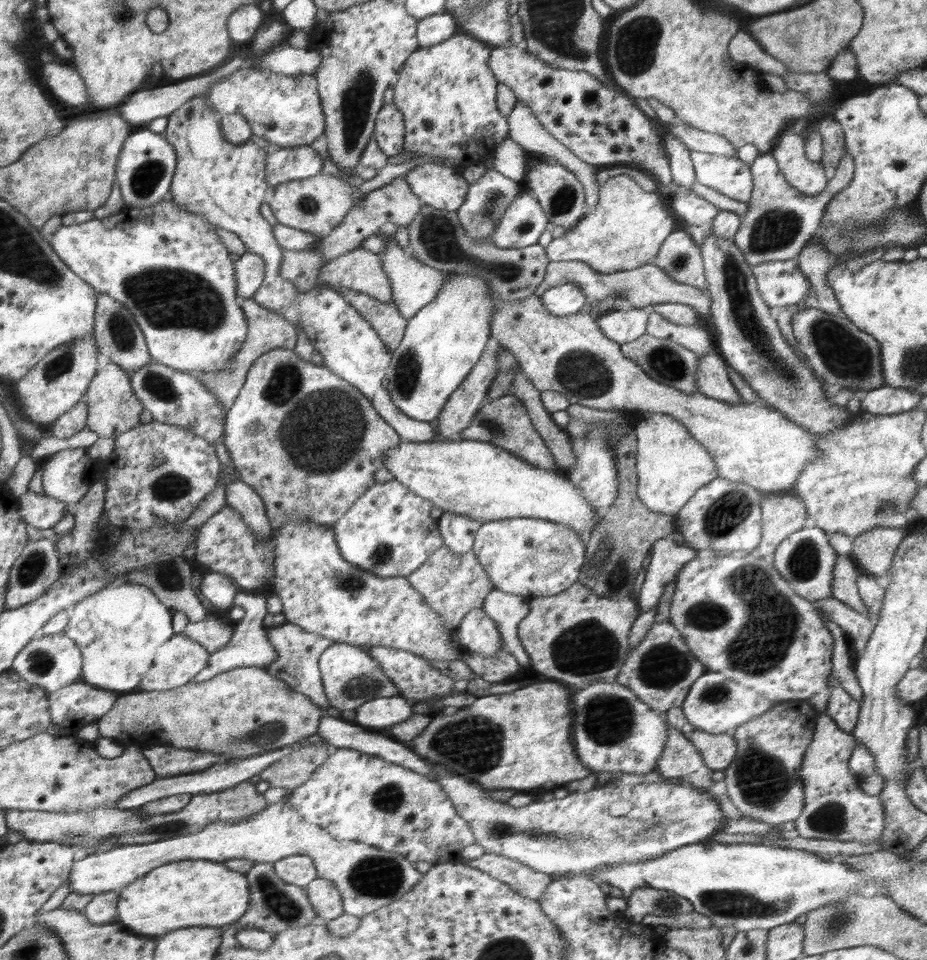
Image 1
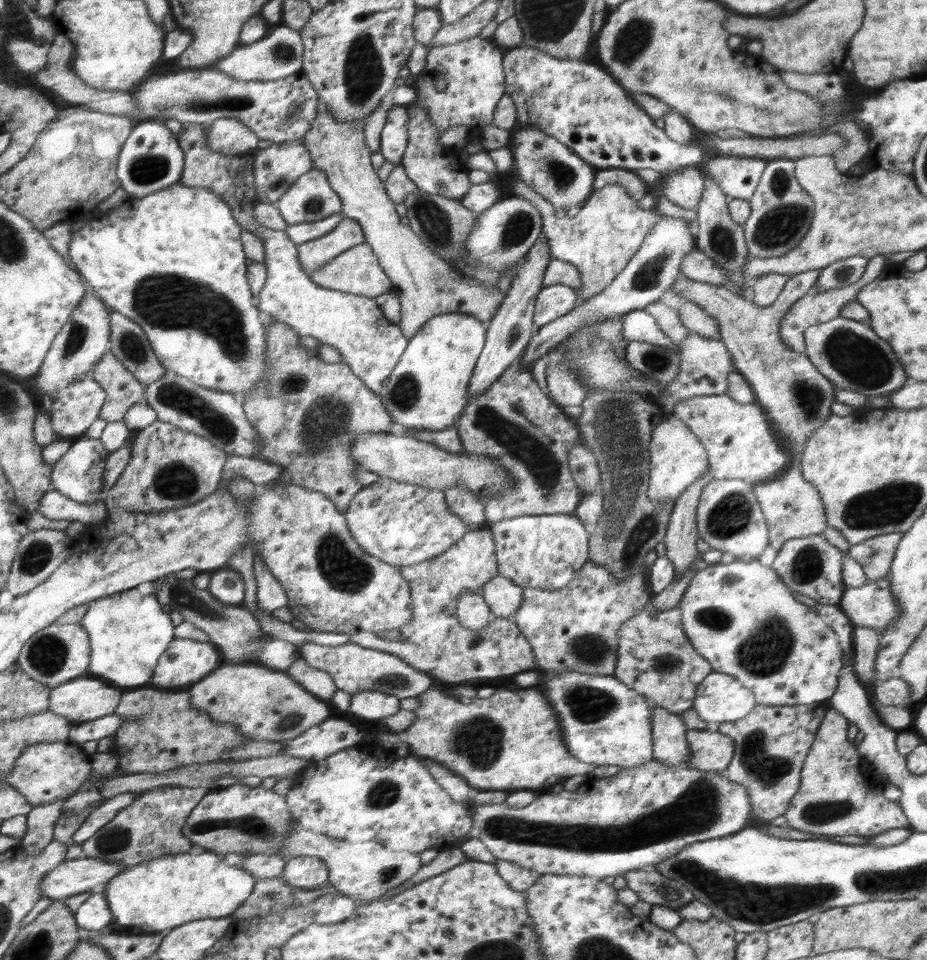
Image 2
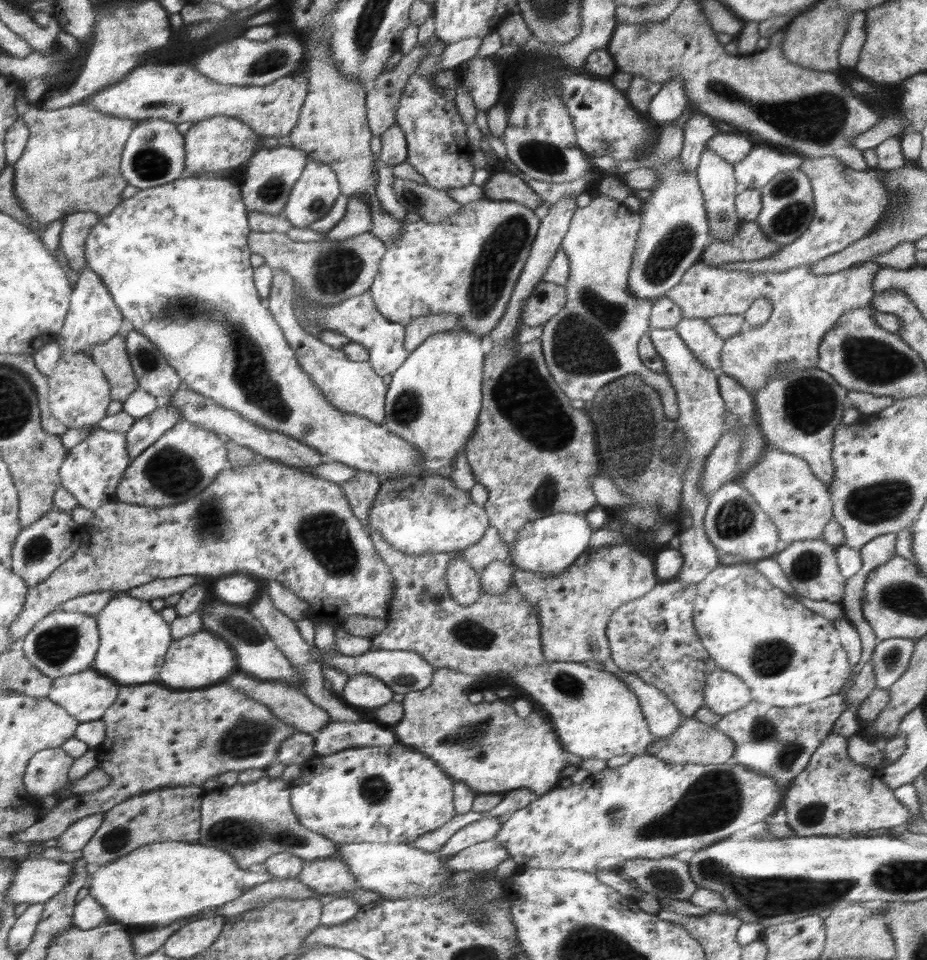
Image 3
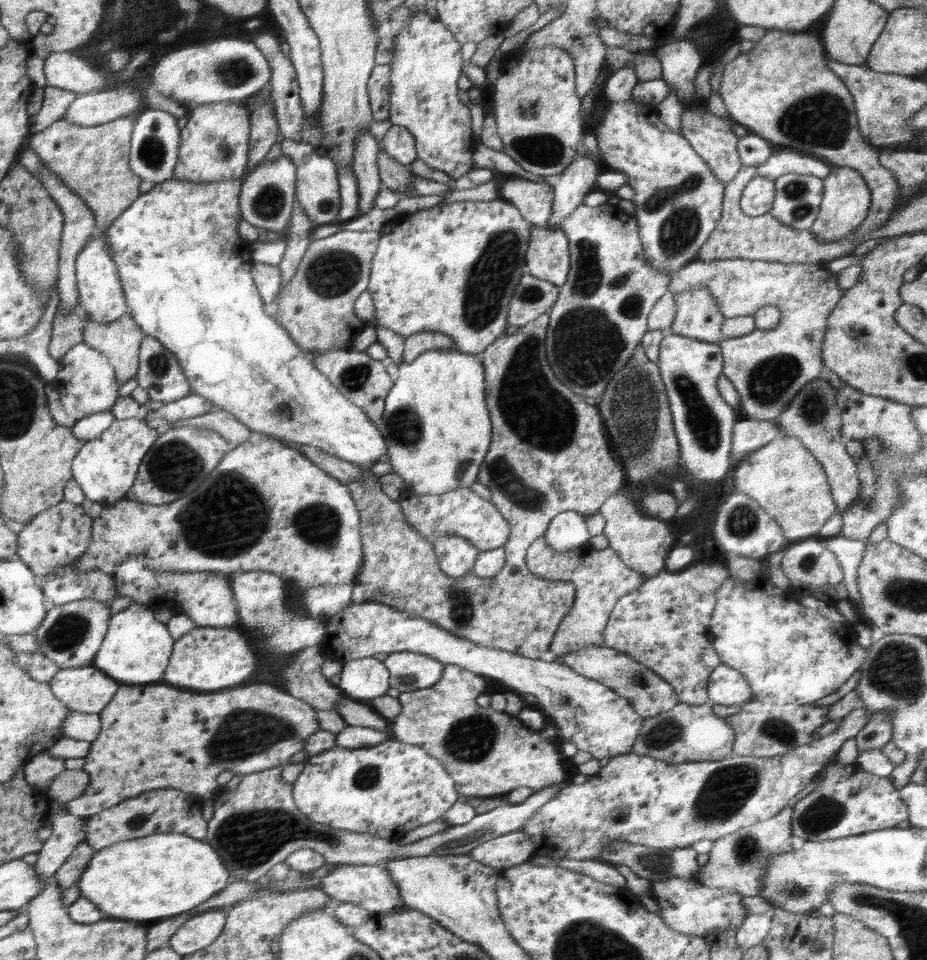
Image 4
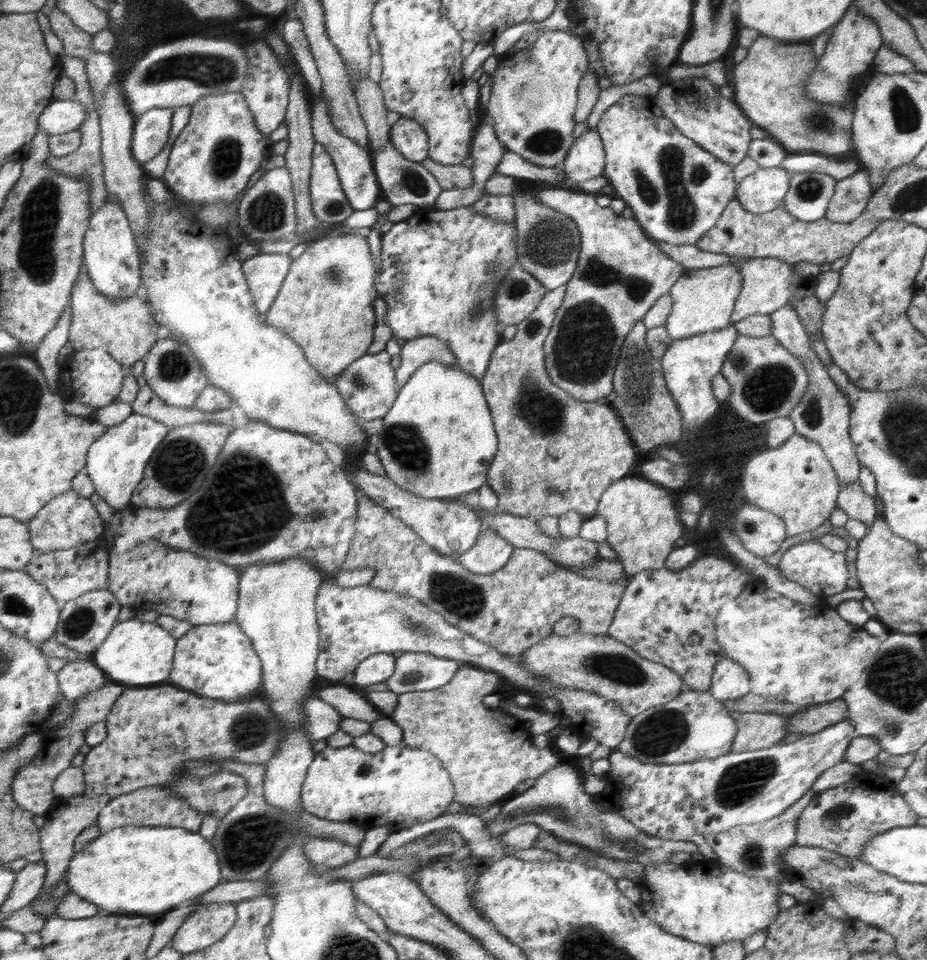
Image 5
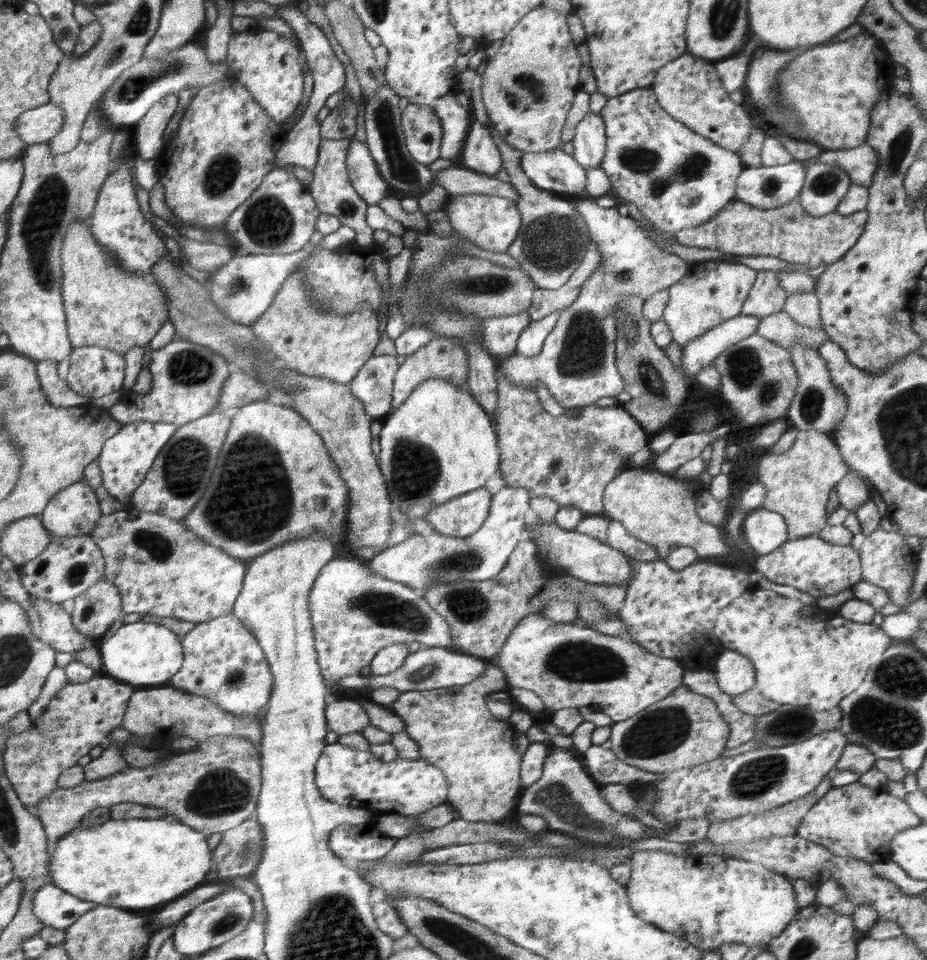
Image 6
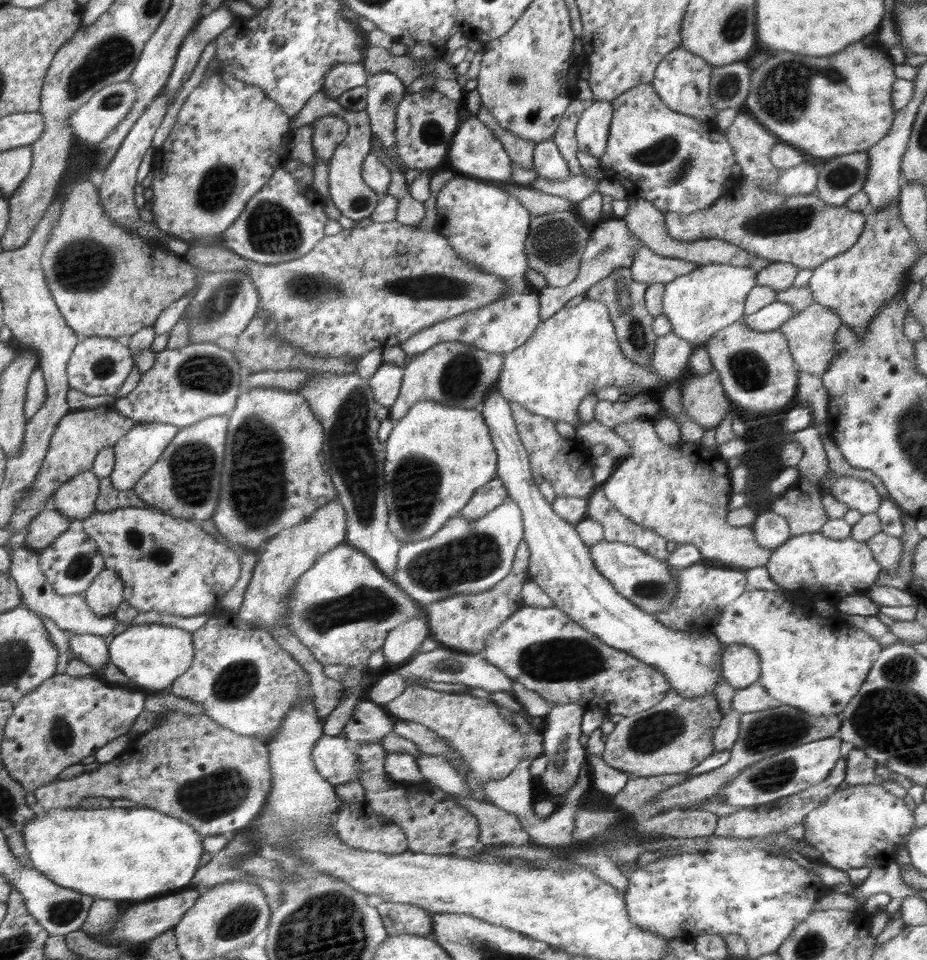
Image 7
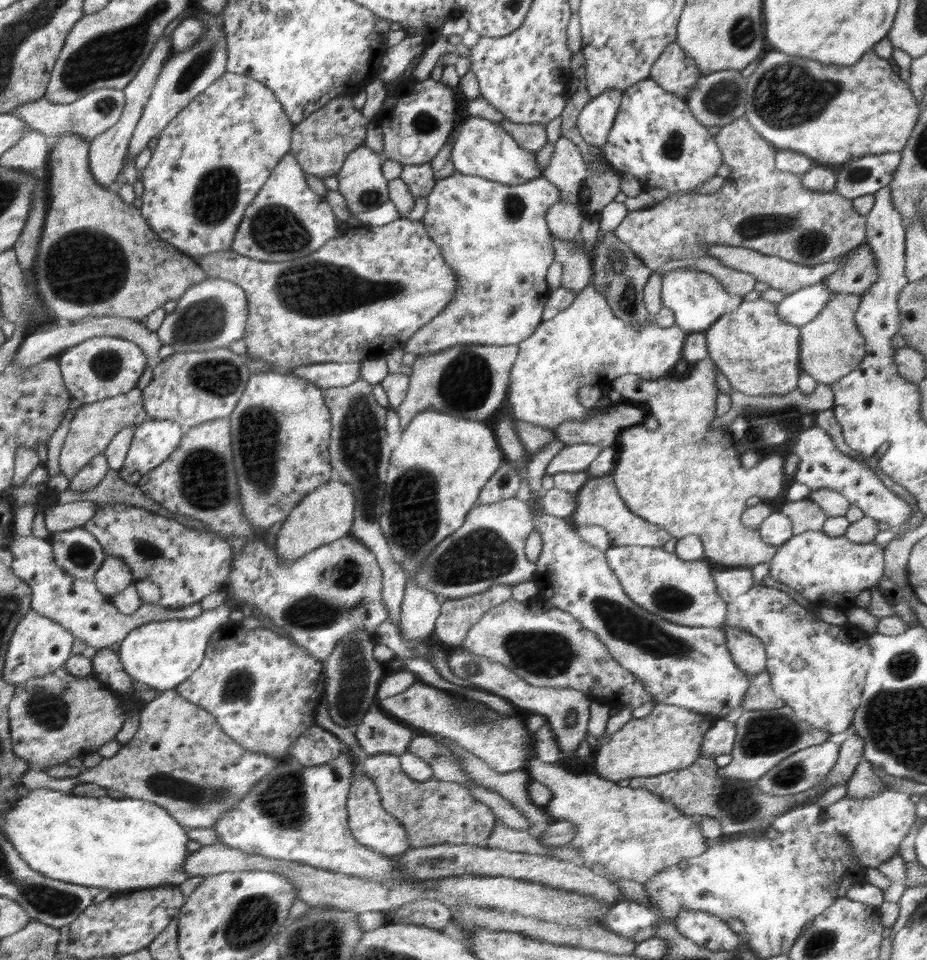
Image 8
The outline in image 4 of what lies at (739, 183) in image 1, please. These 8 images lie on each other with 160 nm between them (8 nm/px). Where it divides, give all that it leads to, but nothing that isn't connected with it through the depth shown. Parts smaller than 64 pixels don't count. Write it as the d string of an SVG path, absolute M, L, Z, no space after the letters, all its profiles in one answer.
M784 150L772 153L769 159L759 164L756 167L756 174L769 176L774 180L786 173L810 174L823 179L831 173L831 170L831 164L812 154L805 155L801 152Z

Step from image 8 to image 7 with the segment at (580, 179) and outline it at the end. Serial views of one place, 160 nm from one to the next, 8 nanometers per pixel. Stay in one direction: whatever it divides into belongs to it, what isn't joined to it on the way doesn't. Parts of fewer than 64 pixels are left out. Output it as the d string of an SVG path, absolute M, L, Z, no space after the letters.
M571 99L556 132L552 136L554 144L559 148L560 154L567 162L571 176L582 174L580 163L576 158L576 152L578 152L579 148L575 139L575 128L577 127L580 115L590 105L590 100Z

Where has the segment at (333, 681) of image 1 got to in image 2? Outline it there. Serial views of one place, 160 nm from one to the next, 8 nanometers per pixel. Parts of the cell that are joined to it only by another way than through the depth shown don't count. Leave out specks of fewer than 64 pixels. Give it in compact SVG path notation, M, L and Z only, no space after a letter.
M350 640L338 646L306 642L298 650L308 666L327 672L338 689L351 695L363 690L378 690L384 694L396 695L399 699L412 698L432 687L432 676L416 669L399 655L364 648Z

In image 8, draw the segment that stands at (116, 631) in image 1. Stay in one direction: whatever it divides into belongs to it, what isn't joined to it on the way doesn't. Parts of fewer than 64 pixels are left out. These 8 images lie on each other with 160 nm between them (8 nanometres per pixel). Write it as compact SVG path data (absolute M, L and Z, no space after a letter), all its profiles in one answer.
M223 603L215 609L204 610L198 618L192 620L172 619L160 622L149 622L139 626L138 629L127 634L127 638L121 642L117 655L123 663L123 669L138 683L144 683L149 693L167 691L182 684L199 666L205 655L205 650L210 636L228 622L230 608Z

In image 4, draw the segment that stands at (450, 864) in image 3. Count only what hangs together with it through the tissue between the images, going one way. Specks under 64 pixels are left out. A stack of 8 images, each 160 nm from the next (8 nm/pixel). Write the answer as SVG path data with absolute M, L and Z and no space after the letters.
M520 829L481 843L469 855L486 866L501 870L526 862L532 852L530 837Z

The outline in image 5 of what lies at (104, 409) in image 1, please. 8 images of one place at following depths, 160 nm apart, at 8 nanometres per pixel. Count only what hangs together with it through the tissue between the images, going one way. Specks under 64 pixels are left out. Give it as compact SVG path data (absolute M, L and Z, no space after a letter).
M82 270L79 280L75 282L70 302L68 341L72 343L74 352L102 347L129 369L134 363L144 360L158 340L159 321L151 314L151 304L147 299L136 294L122 299L112 299L96 288L92 279L88 278L86 270Z

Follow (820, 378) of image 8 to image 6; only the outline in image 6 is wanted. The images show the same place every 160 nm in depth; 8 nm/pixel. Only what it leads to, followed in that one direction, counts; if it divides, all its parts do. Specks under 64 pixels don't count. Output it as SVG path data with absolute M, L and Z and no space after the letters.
M783 310L770 316L762 317L756 335L774 341L785 349L794 345L802 345L809 349L817 349L829 340L823 328L808 328L794 322Z

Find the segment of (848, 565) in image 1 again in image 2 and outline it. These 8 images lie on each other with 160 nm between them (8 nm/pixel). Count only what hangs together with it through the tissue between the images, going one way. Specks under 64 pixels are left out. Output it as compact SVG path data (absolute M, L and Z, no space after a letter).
M888 576L864 586L845 587L838 605L854 626L873 628L880 634L901 617Z

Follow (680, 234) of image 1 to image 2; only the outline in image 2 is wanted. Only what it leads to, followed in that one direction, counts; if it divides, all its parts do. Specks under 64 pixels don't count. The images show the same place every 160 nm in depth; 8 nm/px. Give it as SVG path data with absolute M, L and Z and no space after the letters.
M698 249L684 256L684 262L680 264L680 273L684 278L718 286L726 285L725 272Z

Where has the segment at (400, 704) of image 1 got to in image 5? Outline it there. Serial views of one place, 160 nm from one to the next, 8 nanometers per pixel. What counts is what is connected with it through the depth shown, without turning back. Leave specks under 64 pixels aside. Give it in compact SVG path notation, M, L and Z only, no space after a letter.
M378 653L368 657L352 674L353 686L370 686L387 681L395 672L396 658L392 653Z

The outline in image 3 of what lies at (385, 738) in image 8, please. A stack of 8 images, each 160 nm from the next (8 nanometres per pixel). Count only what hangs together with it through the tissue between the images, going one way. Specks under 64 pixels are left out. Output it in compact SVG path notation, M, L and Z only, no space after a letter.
M158 681L140 686L122 686L116 701L102 716L106 728L104 741L96 748L96 768L106 772L112 782L94 794L81 794L77 798L65 798L52 810L23 832L16 833L16 841L30 843L58 839L66 829L81 818L105 813L129 798L148 793L154 789L176 786L198 786L203 788L212 778L229 771L267 769L276 760L284 742L298 733L296 726L284 723L272 712L272 708L252 698L239 687L216 684L200 689L174 689Z

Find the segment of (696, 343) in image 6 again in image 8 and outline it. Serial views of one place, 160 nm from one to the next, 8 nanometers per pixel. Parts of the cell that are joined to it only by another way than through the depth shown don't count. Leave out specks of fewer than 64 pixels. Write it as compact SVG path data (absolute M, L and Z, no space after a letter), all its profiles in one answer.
M820 282L786 296L776 308L777 314L788 324L801 326L810 322L832 298L837 296Z

